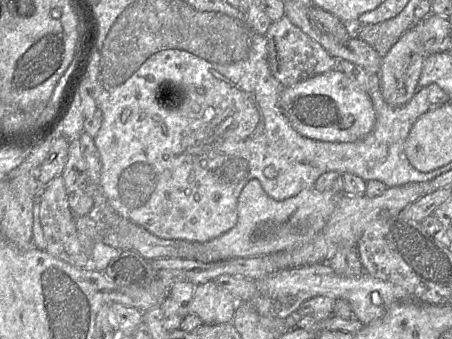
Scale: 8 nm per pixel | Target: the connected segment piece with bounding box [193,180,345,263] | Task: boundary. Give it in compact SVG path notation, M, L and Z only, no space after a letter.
M250 180L242 189L238 201L238 220L226 233L205 243L198 244L198 252L193 258L204 263L232 258L247 258L283 252L294 249L314 239L324 228L332 215L341 194L334 191L319 191L315 187L304 189L288 199L277 201L269 197L258 180Z

